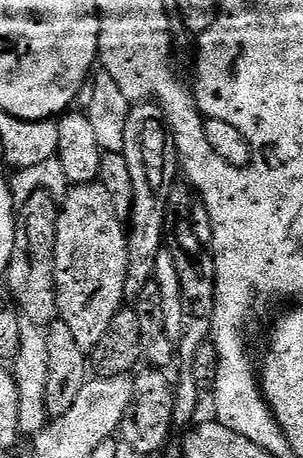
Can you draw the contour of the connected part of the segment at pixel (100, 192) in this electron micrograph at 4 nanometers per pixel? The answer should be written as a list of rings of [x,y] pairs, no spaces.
[[[99,183],[73,185],[56,215],[54,279],[59,320],[70,327],[77,347],[90,351],[106,335],[110,319],[125,304],[124,284],[128,270],[126,225],[116,214],[114,196]]]

